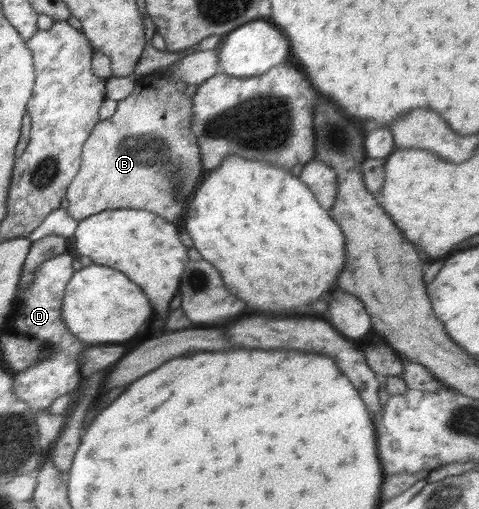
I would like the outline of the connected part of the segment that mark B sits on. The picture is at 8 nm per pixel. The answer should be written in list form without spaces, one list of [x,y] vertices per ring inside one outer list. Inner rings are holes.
[[[174,63],[166,71],[138,78],[134,91],[117,104],[114,115],[100,121],[88,136],[83,144],[80,168],[65,194],[69,202],[66,210],[72,218],[81,221],[105,210],[127,208],[148,210],[175,224],[185,216],[185,208],[205,171],[202,172],[195,134],[190,130],[192,99],[185,97],[189,86],[169,78],[173,66]]]

